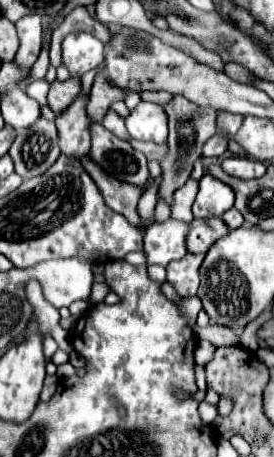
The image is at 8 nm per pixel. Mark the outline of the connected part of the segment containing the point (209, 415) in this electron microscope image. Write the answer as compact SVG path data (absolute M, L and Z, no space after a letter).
M203 400L199 404L199 413L204 423L213 424L218 416L217 405L211 405Z

